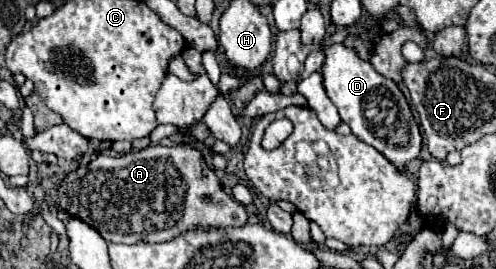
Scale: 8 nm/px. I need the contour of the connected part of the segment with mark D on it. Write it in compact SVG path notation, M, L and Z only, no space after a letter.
M343 42L331 44L323 48L323 52L325 60L319 72L323 76L325 92L337 106L341 120L351 126L351 132L359 140L377 148L397 168L405 168L405 164L415 160L421 152L421 134L399 86L375 72L375 68L363 60L355 48L345 46Z

